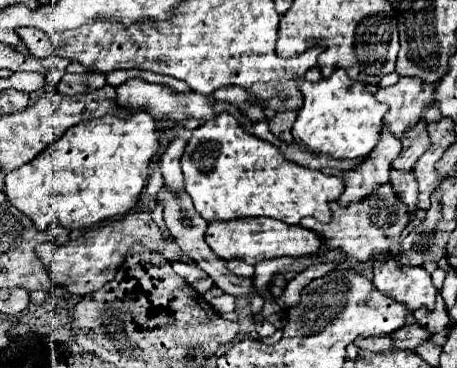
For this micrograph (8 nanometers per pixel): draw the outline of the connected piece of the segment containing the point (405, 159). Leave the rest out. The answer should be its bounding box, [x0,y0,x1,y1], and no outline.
[391,119,429,171]

